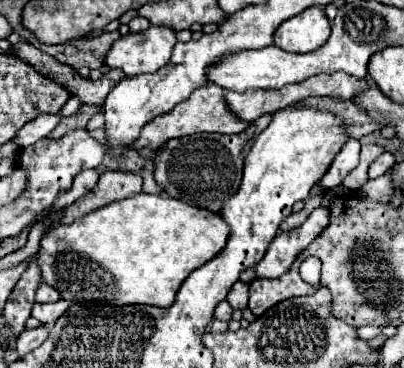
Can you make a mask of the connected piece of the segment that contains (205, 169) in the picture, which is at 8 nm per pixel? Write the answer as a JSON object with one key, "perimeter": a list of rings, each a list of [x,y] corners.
{"perimeter":[[[274,114],[260,116],[240,134],[190,134],[168,140],[166,146],[154,158],[156,182],[170,198],[218,214],[224,208],[226,200],[238,190],[238,184],[242,180],[244,156],[256,136],[270,124],[272,116]]]}

